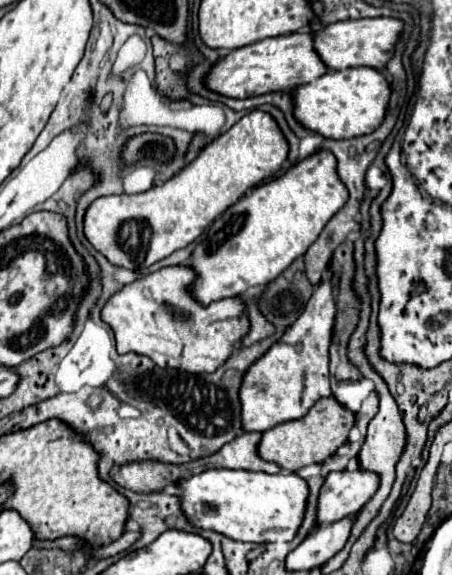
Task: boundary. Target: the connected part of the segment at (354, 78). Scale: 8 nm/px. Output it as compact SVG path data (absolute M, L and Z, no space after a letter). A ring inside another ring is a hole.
M329 69L323 77L293 91L293 113L305 129L311 129L329 139L351 139L357 135L367 135L369 131L375 131L381 125L381 119L385 119L389 95L389 83L377 69Z

